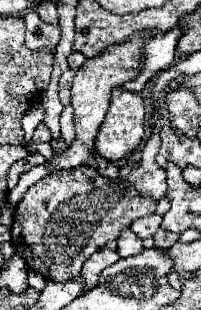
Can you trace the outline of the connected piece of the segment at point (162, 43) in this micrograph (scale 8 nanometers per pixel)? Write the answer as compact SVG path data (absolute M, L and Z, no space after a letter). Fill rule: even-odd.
M177 26L175 30L171 30L167 34L157 34L157 36L149 38L147 44L143 46L143 56L141 56L143 68L141 68L139 76L135 80L125 82L123 88L129 92L141 92L153 76L167 70L175 60L175 46L181 40L181 36L183 36L183 28Z

